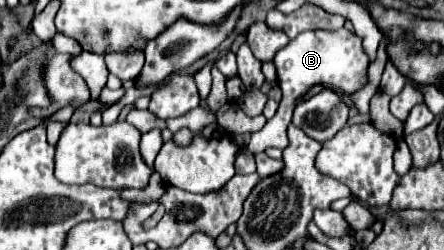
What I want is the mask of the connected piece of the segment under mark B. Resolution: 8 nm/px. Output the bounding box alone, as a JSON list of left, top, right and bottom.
[247,27,369,153]

